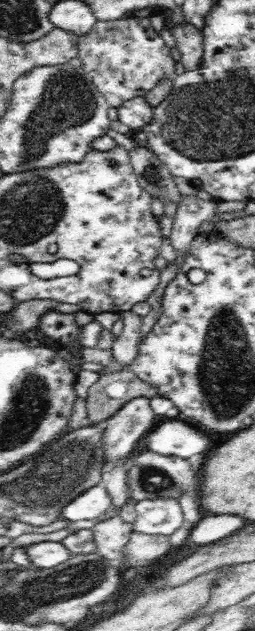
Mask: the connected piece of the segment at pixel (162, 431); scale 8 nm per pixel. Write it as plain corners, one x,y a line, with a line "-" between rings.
175,419
159,424
146,436
147,446
143,449
157,456
176,456
189,459
209,449
209,437
183,420

